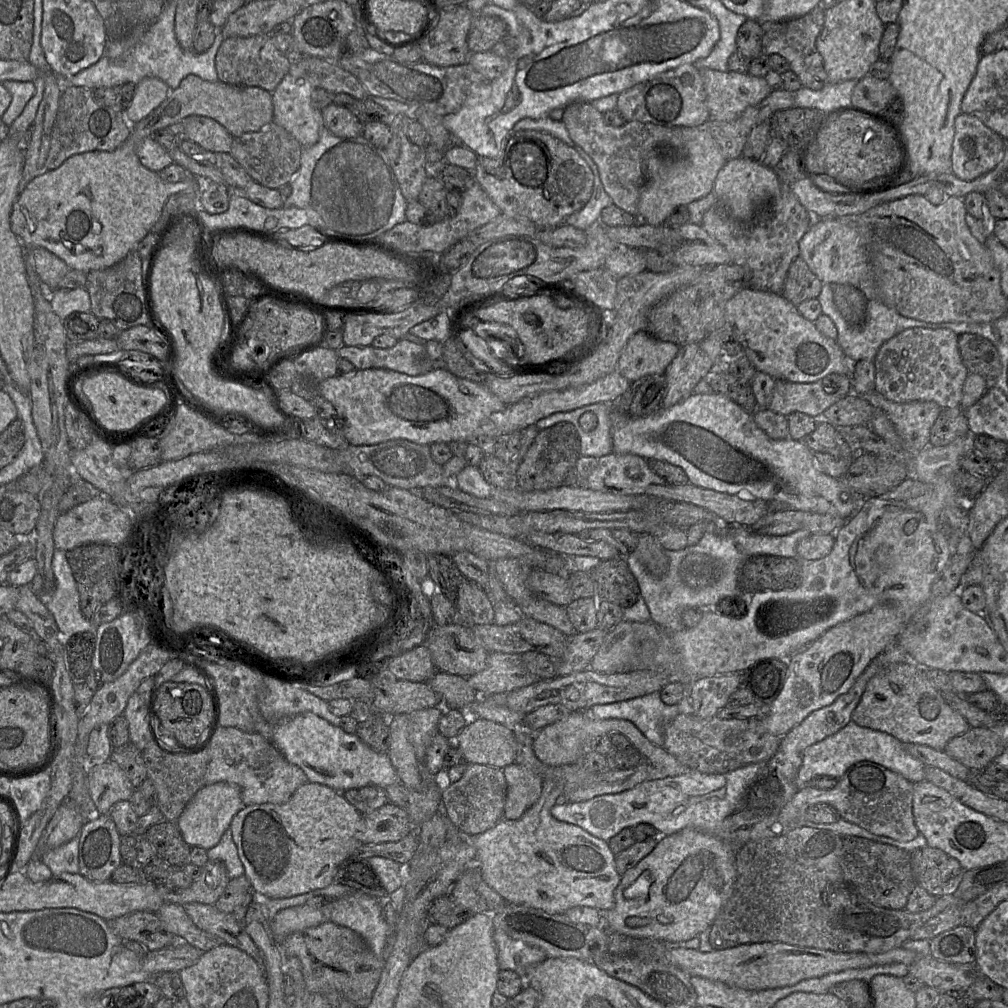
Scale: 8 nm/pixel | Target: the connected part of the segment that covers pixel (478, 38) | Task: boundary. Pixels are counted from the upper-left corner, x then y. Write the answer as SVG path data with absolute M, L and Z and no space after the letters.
M475 14L467 37L470 53L491 51L507 35L507 26L500 18Z

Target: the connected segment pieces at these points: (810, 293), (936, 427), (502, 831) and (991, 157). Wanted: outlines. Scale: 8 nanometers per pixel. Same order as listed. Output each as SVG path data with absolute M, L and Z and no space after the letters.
M797 257L791 263L781 295L797 306L801 302L817 298L822 289L822 282L810 270L806 262Z
M944 408L930 431L930 445L945 446L969 432L968 420L964 409Z
M563 776L542 778L539 799L521 818L502 818L488 830L468 837L476 849L476 862L483 881L497 892L507 904L525 905L549 914L564 914L573 907L591 907L603 914L614 907L614 891L621 875L616 870L615 855L607 841L594 837L584 829L558 821L551 815L552 807L563 797Z
M959 114L955 119L954 128L950 172L964 181L975 180L990 172L1000 161L1007 141L969 114Z

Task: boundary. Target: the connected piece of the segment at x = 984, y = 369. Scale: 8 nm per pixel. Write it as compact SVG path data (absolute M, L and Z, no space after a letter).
M965 333L958 337L958 348L969 373L978 374L989 383L994 383L1001 373L1001 361L998 350L989 340Z

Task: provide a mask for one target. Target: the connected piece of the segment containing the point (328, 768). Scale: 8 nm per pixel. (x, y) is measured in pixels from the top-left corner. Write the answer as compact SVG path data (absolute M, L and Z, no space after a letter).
M312 712L301 713L272 727L270 741L290 763L304 771L308 782L323 784L339 792L368 785L385 789L389 785L400 782L387 752L373 750L356 733L347 733L341 727L329 723Z

